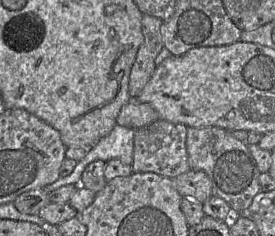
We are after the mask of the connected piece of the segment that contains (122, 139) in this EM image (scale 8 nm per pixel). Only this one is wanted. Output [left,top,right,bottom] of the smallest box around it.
[36,124,135,192]

